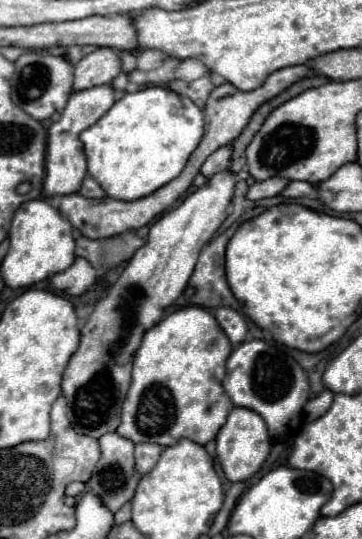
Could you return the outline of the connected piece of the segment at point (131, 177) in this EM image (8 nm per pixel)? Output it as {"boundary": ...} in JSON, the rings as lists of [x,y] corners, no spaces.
{"boundary":[[[143,87],[135,93],[125,93],[115,105],[89,129],[81,133],[87,155],[89,175],[113,199],[135,201],[151,195],[159,187],[173,181],[185,167],[189,155],[195,151],[203,137],[203,111],[189,99],[167,87]]]}

